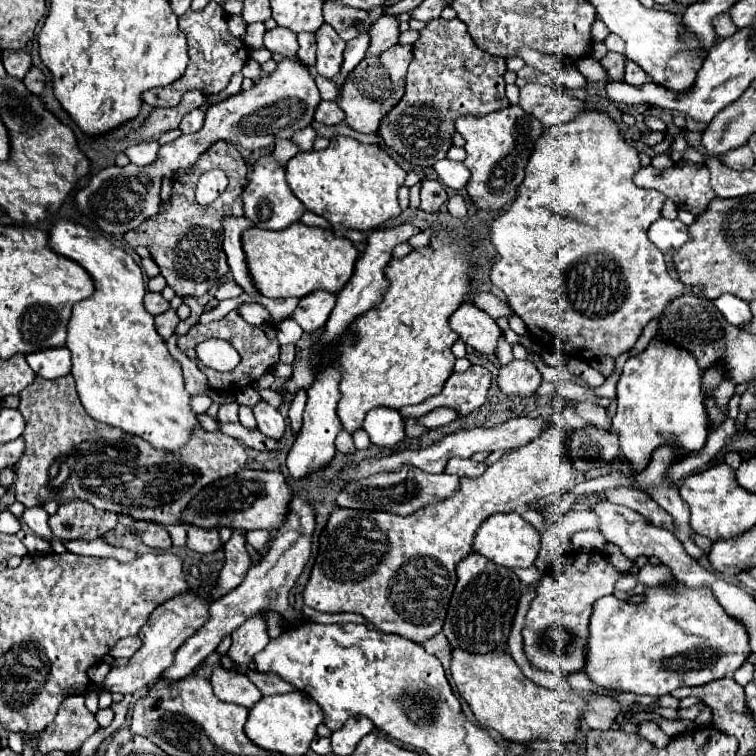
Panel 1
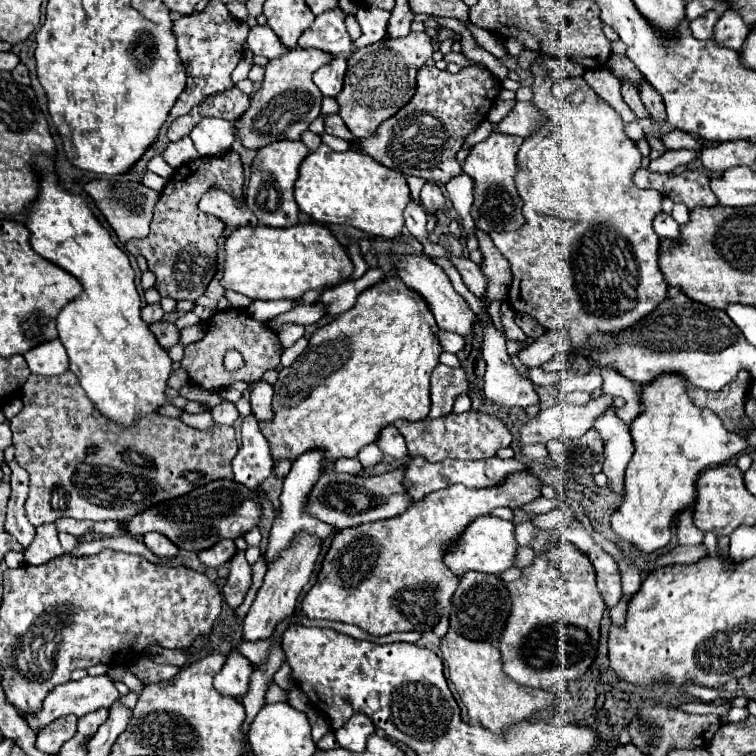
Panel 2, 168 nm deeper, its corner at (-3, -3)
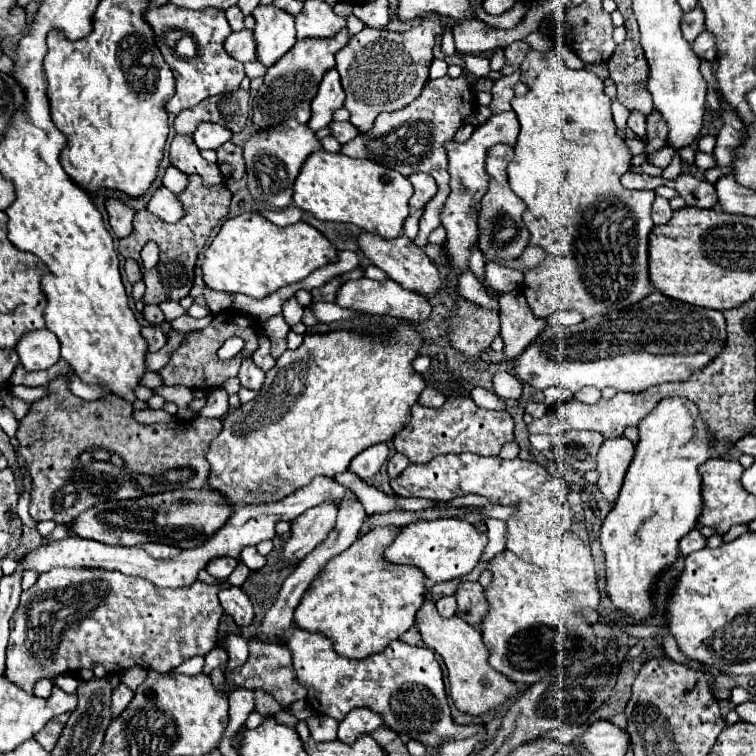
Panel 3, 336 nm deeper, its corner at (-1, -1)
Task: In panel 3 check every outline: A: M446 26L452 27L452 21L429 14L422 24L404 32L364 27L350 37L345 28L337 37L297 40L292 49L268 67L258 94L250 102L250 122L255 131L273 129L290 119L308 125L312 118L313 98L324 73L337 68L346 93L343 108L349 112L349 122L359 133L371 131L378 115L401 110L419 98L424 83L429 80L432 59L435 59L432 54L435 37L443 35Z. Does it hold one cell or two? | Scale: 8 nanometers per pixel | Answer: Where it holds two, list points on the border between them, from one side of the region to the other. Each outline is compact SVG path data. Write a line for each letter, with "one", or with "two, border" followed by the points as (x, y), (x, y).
A: two, border (349, 36), (335, 54), (335, 67)

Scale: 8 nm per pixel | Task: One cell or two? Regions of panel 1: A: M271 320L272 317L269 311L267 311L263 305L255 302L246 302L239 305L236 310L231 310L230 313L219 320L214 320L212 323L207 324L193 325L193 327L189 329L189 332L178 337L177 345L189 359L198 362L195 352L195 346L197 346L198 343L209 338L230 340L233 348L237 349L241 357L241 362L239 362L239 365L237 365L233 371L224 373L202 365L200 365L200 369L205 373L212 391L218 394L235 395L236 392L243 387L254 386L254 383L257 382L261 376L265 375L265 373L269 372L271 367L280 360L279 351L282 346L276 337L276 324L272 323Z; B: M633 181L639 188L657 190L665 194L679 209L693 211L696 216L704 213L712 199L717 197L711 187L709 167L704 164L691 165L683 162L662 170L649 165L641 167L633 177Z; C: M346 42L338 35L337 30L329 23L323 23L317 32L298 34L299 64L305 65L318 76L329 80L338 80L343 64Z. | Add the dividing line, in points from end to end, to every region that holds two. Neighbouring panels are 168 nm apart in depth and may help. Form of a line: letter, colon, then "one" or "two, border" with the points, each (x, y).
A: two, border (235, 310), (252, 324), (270, 321)
B: one
C: two, border (315, 32), (315, 60), (312, 69)

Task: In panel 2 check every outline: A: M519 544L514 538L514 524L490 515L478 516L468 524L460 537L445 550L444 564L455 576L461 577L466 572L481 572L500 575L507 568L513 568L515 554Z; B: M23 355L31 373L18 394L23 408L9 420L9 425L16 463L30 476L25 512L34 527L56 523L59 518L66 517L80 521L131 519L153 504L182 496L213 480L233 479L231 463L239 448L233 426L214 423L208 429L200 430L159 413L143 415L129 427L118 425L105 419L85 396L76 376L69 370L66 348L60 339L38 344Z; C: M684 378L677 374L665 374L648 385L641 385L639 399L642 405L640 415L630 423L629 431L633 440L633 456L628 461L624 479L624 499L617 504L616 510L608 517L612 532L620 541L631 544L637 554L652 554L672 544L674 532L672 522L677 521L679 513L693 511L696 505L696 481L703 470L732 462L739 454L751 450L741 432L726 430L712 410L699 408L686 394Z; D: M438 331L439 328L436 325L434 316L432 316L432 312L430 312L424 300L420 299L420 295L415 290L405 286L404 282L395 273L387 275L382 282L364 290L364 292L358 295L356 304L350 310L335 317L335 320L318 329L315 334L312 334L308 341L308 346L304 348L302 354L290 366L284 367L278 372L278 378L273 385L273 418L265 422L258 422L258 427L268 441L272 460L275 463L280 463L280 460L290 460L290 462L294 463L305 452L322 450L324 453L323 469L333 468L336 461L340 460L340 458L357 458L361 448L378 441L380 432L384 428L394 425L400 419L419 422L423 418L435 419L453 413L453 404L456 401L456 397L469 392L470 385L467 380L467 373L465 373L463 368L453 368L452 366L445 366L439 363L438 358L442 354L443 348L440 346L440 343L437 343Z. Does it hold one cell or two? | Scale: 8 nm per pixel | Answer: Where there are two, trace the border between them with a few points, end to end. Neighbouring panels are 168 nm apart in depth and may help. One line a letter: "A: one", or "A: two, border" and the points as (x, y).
A: one
B: two, border (68, 370), (55, 375), (31, 373)
C: one
D: two, border (439, 363), (429, 375), (428, 416)

